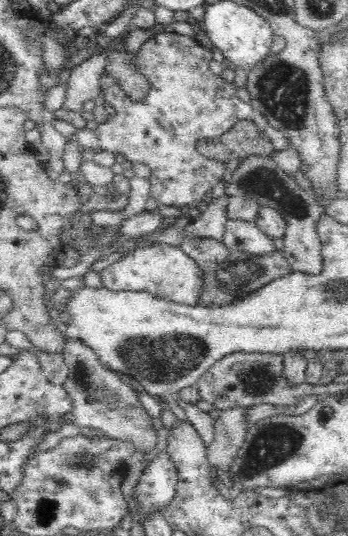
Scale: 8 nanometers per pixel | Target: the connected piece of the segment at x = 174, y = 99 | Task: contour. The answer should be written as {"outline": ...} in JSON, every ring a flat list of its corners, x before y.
{"outline":[[187,18,187,25,193,29,191,35,181,34,157,34,155,38,145,43,140,53,149,56,149,60,155,60,155,72,138,72,140,76,151,76,151,92,145,101,135,102,126,94,124,87,118,83,118,79,112,74,103,73,100,78,100,93,113,110,115,116,107,119,103,124,99,123,95,129,76,129,70,137,73,146,81,150,85,159,99,152,107,152,121,156,132,163,146,164,152,171,148,181,151,183,150,195,155,202,167,206,189,206,193,202,200,205,206,202,207,194,215,185,222,182,225,166,219,163,215,157,203,157,203,153,197,149,197,143,202,139,214,140,225,134,236,122,250,119,253,106,237,98,237,86,234,86,224,75,211,73,214,51,211,46,205,46,201,40,201,34,207,34,207,24,203,18]]}

